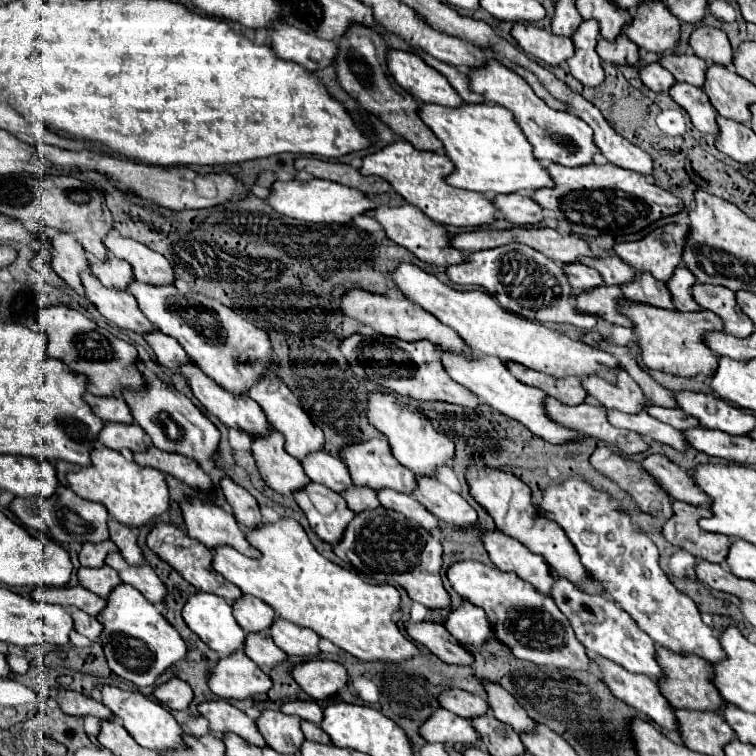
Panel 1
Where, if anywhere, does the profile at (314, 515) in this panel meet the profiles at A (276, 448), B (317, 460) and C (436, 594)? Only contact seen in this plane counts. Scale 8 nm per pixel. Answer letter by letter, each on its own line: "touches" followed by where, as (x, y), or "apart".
A: touches (300, 489)
B: touches (326, 487)
C: touches (344, 531)

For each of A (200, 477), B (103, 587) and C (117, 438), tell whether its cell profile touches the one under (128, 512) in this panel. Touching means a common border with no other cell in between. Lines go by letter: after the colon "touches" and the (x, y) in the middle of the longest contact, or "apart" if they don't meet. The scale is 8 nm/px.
A: touches (149, 467)
B: apart
C: touches (111, 448)

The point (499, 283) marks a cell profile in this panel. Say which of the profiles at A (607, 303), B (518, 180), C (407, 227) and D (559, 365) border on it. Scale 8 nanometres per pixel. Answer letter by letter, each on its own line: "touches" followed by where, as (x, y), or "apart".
A: touches (579, 310)
B: apart
C: touches (459, 262)
D: touches (499, 304)

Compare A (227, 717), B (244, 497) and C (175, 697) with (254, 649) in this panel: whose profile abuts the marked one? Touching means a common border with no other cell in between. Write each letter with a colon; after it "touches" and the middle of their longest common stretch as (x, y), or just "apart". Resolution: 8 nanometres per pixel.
A: apart
B: apart
C: apart

